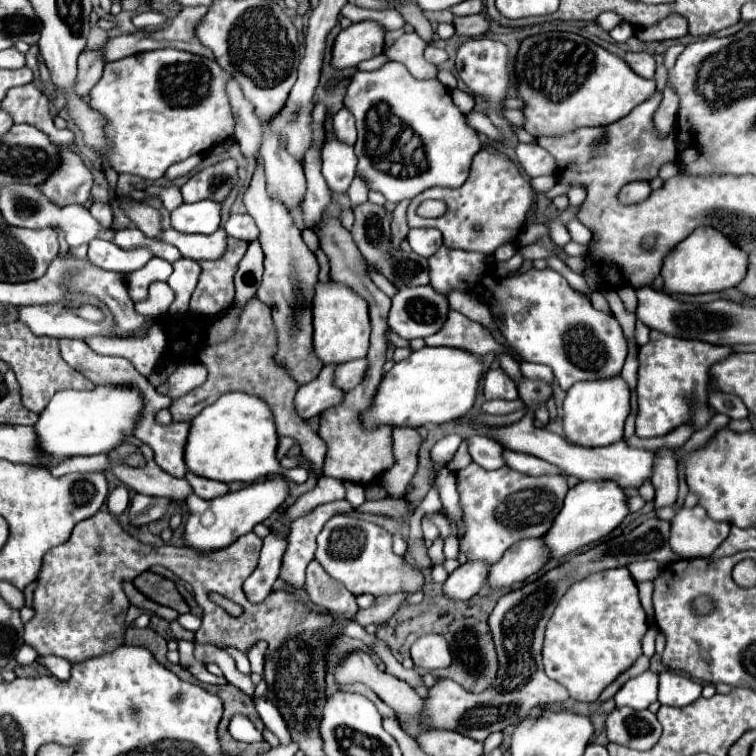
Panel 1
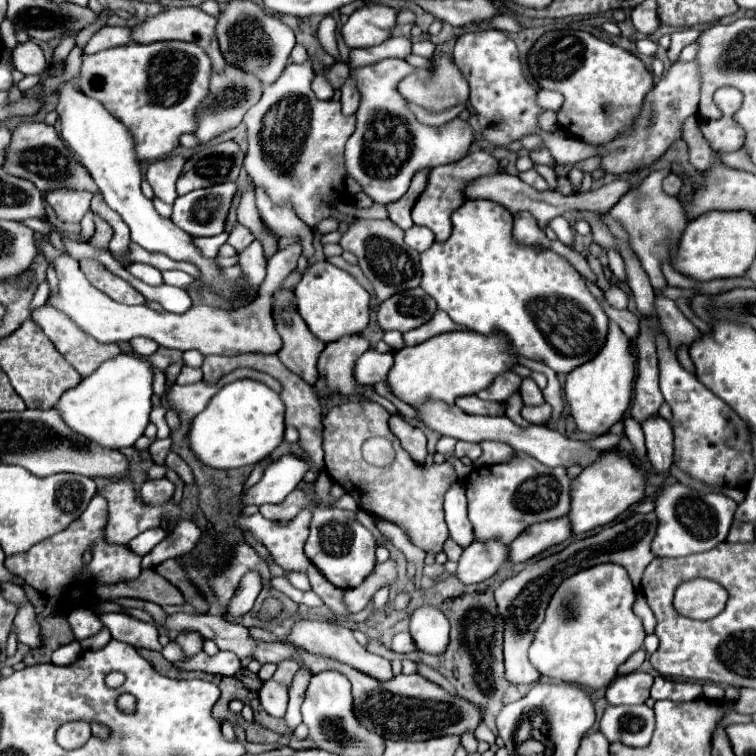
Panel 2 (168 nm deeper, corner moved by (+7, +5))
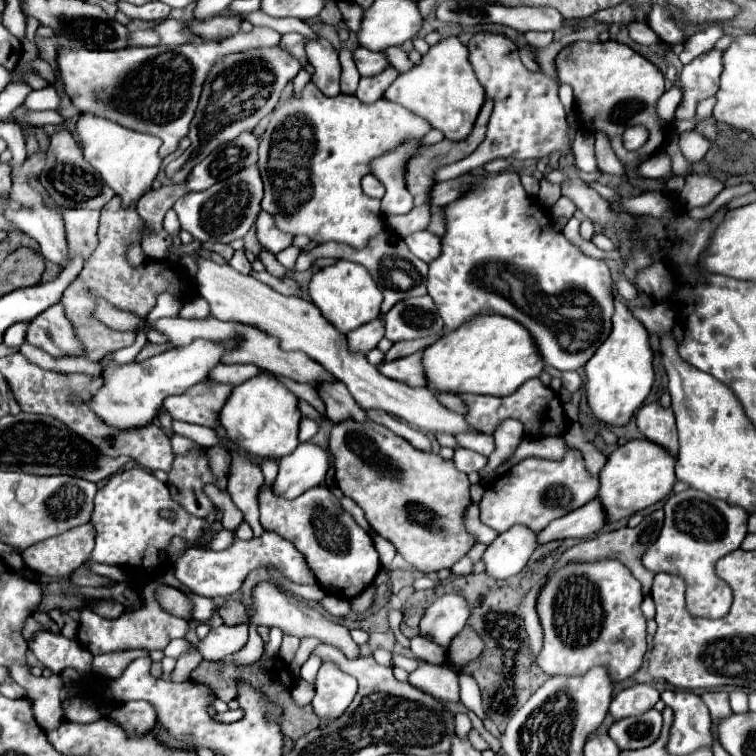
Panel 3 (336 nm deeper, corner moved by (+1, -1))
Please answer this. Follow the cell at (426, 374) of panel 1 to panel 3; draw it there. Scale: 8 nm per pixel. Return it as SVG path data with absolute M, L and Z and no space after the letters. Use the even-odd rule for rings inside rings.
M490 314L464 322L458 330L446 332L438 342L428 346L422 354L422 368L426 374L426 388L436 394L488 394L508 396L522 382L536 378L544 362L530 340L530 334L518 322Z

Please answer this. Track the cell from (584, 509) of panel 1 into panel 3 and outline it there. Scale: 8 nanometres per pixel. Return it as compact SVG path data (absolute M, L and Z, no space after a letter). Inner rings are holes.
M630 440L622 446L618 446L608 456L598 478L600 478L600 490L598 490L596 498L604 508L606 522L618 522L622 518L628 518L628 516L660 502L662 498L666 498L670 494L670 490L676 482L674 458L660 446L654 446L654 442Z

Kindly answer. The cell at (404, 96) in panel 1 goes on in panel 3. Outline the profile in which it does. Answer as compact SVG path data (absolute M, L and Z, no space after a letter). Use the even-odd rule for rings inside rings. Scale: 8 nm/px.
M410 138L410 142L402 142L402 146L396 146L390 154L382 154L382 158L370 162L370 172L386 186L386 194L380 202L382 214L406 214L412 210L412 198L406 190L406 162L414 158L422 146L420 140Z

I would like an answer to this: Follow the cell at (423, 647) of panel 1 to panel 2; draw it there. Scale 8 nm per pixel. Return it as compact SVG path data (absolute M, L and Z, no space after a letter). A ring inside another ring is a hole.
M432 604L420 606L410 616L410 634L418 650L428 654L440 654L448 646L450 622L440 608Z

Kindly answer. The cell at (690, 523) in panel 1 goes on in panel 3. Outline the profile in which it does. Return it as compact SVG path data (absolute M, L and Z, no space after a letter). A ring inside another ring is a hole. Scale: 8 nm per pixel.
M688 488L680 494L672 494L664 504L664 526L658 540L644 552L642 564L658 572L680 574L686 580L686 610L696 618L722 618L730 612L732 590L714 574L714 564L724 554L740 548L748 534L748 514L740 506L730 506L718 498L710 498L706 492Z

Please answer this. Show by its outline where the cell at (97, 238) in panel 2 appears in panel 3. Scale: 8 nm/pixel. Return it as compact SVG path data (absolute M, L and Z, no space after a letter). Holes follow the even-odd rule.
M114 196L100 214L100 228L98 228L98 246L94 254L84 262L84 270L78 274L78 278L64 290L62 304L66 314L70 314L70 322L76 328L76 334L80 342L84 344L88 358L98 362L104 354L116 352L120 348L132 346L134 344L134 332L114 332L108 330L104 324L96 322L92 318L94 310L94 296L100 294L102 298L110 300L116 308L134 312L138 316L148 316L148 312L156 304L156 296L164 290L176 294L176 296L188 296L188 276L180 264L174 264L170 260L150 260L138 268L130 266L126 262L126 250L132 242L140 242L140 228L142 228L142 218L134 208L122 208L120 198Z

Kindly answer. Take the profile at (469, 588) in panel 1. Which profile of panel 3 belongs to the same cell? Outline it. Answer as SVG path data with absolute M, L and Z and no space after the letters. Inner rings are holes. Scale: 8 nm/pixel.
M512 526L498 534L498 538L486 548L482 562L486 574L494 580L506 580L516 576L536 550L536 534L526 526Z

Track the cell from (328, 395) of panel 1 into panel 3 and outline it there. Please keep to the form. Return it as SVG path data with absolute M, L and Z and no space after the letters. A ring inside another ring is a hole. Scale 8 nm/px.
M382 316L376 318L376 322L368 322L366 326L360 326L358 330L350 332L346 338L348 338L350 352L368 354L384 338L384 320L382 320Z

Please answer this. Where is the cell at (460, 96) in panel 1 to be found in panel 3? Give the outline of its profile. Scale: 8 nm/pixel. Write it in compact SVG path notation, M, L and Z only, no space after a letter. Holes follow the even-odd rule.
M310 80L300 96L290 96L286 102L278 104L270 114L266 130L262 132L260 146L258 146L258 170L264 182L264 198L262 210L270 212L276 218L276 226L282 232L290 234L306 234L312 242L344 242L354 248L366 246L366 242L386 228L386 222L380 216L380 200L368 198L362 188L360 180L370 172L368 162L390 148L398 146L404 138L424 138L432 126L410 114L404 106L398 106L388 100L378 100L374 104L360 104L356 96L324 96L314 82Z

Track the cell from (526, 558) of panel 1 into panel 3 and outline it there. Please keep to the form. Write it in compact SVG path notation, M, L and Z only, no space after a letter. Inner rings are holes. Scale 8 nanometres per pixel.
M592 500L584 504L582 508L550 522L542 532L538 532L538 546L548 544L552 540L564 540L564 538L588 538L596 534L604 524L602 506L598 506L598 500Z

